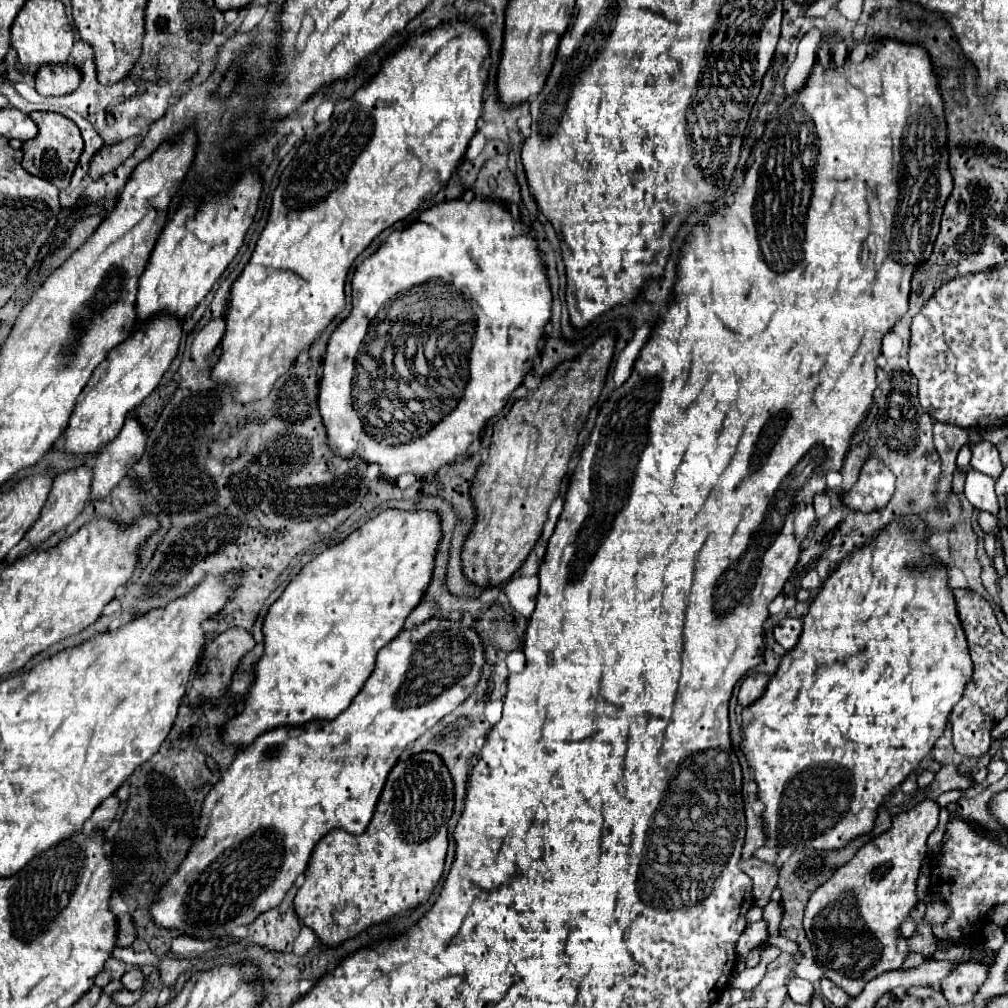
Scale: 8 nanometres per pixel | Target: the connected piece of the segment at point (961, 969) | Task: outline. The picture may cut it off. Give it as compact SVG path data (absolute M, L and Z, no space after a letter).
M980 962L960 964L948 978L942 982L944 996L950 1004L970 1004L974 1002L976 992L988 978L988 966Z

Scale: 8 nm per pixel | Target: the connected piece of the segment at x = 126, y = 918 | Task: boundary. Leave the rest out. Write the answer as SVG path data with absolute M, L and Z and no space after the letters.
M118 914L118 934L116 934L116 946L130 946L136 940L136 928L132 924L130 914Z

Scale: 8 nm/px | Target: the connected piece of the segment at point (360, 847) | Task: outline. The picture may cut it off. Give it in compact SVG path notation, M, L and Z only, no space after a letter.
M422 752L398 762L378 798L376 812L366 832L352 836L344 830L332 830L324 836L308 862L306 880L294 898L294 908L304 926L314 930L326 946L340 946L348 938L356 938L362 930L388 922L396 916L408 916L416 906L426 902L438 886L444 870L448 850L446 828L454 808L454 784L444 762L432 754Z

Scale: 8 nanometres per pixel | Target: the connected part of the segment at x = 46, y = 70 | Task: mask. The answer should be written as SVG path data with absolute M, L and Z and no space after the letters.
M42 64L36 72L36 90L42 96L64 96L74 92L82 82L82 74L70 64Z

